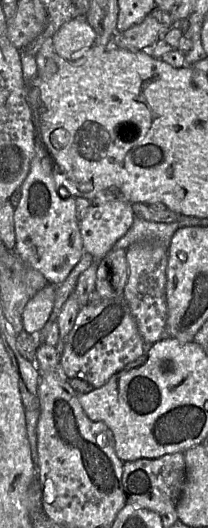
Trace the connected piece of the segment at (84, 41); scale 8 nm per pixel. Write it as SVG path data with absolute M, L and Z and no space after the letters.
M76 17L63 24L52 39L58 56L74 60L95 45L96 33L86 19Z

